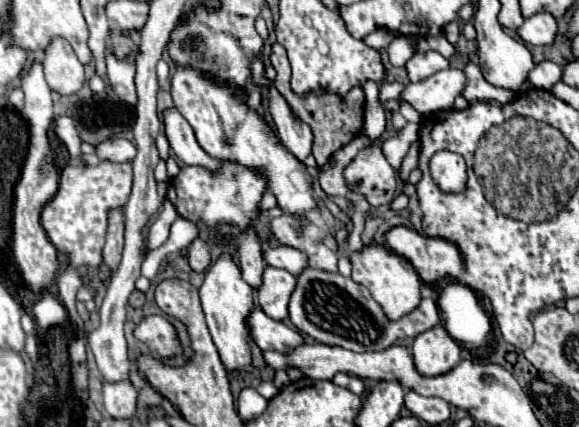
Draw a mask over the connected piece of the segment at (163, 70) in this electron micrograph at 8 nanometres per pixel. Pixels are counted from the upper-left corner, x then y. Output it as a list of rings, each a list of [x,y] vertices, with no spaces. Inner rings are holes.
[[[163,59],[157,63],[157,81],[163,91],[169,91],[169,65]]]

